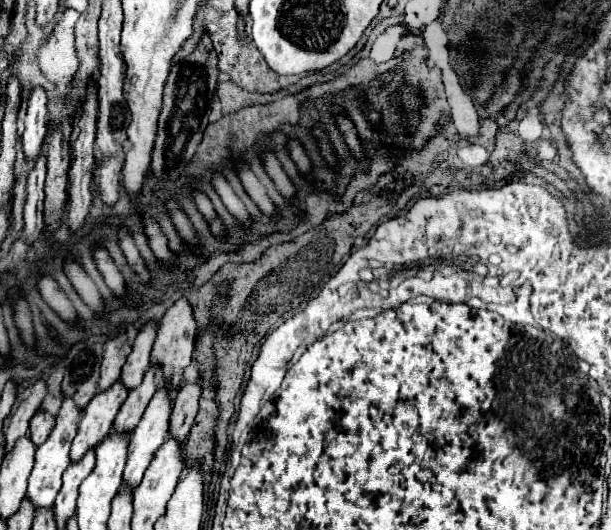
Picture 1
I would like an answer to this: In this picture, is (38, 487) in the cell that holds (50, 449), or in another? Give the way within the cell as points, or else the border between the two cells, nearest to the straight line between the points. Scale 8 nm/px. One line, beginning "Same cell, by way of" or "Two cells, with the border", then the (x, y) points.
Same cell, by way of (46, 473), (37, 479)

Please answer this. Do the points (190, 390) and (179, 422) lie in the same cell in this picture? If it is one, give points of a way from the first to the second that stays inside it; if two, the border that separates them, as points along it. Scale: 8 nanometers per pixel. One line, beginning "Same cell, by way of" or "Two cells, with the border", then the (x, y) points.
Same cell, by way of (180, 417)

